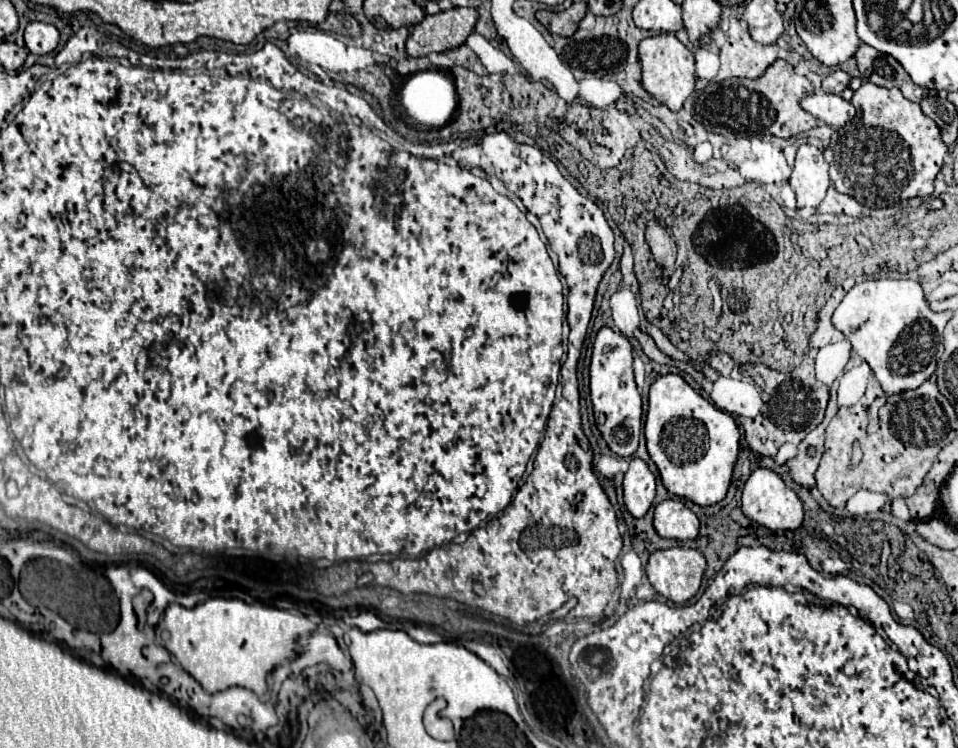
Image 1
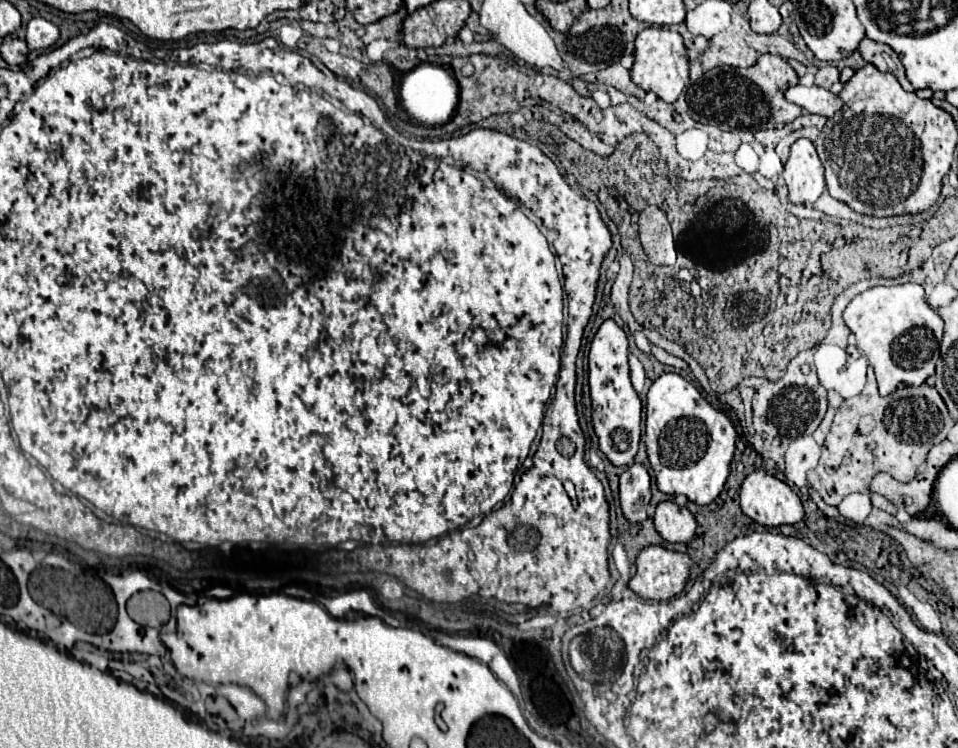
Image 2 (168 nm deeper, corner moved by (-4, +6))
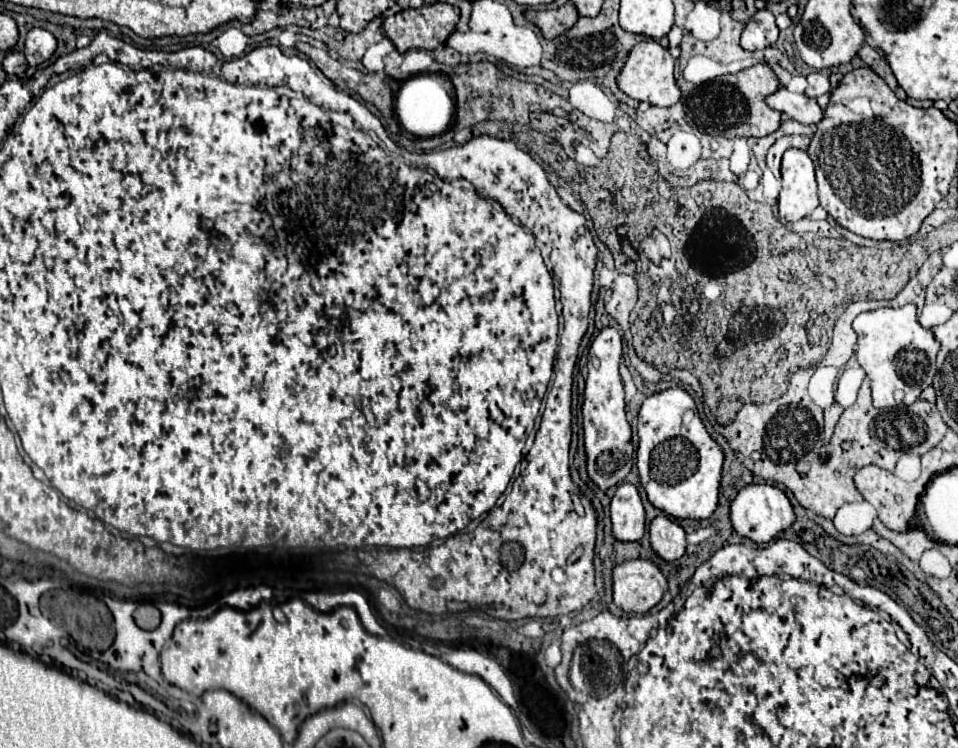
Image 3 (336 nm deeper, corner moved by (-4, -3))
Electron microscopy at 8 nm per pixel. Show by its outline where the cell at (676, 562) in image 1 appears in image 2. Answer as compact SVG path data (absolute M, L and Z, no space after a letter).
M651 545L639 551L629 587L643 599L671 599L683 591L689 573L691 561L683 553Z

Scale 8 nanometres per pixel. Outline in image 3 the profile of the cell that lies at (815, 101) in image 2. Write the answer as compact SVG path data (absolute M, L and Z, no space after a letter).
M783 86L773 96L769 96L767 104L773 110L783 112L783 116L805 125L817 124L825 118L825 110L817 104L817 100L805 94L793 94Z

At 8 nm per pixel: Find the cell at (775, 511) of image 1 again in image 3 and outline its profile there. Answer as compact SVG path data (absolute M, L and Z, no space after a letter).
M749 484L749 486L741 488L739 494L735 496L735 500L731 502L731 522L733 522L733 528L741 536L745 536L757 544L767 544L779 532L793 526L795 512L783 490L769 486L769 484Z

